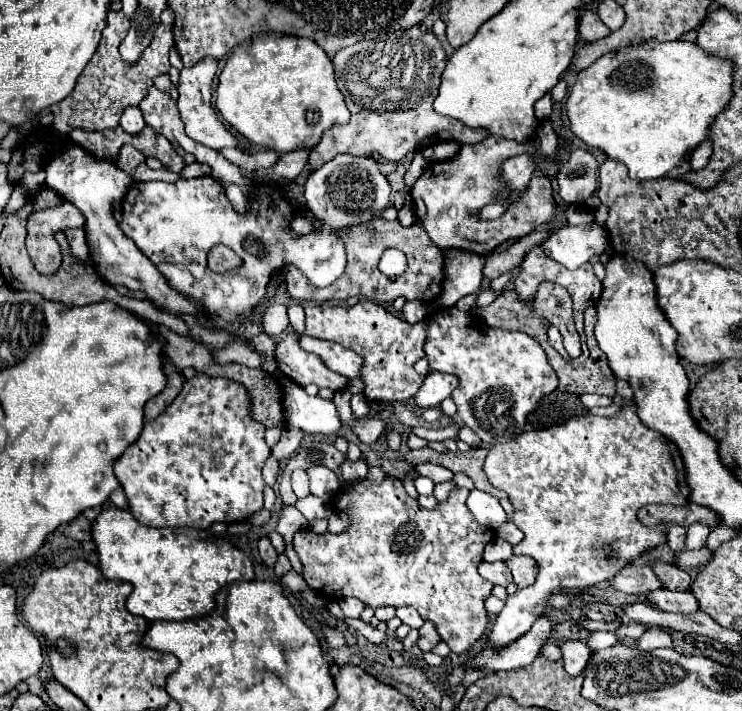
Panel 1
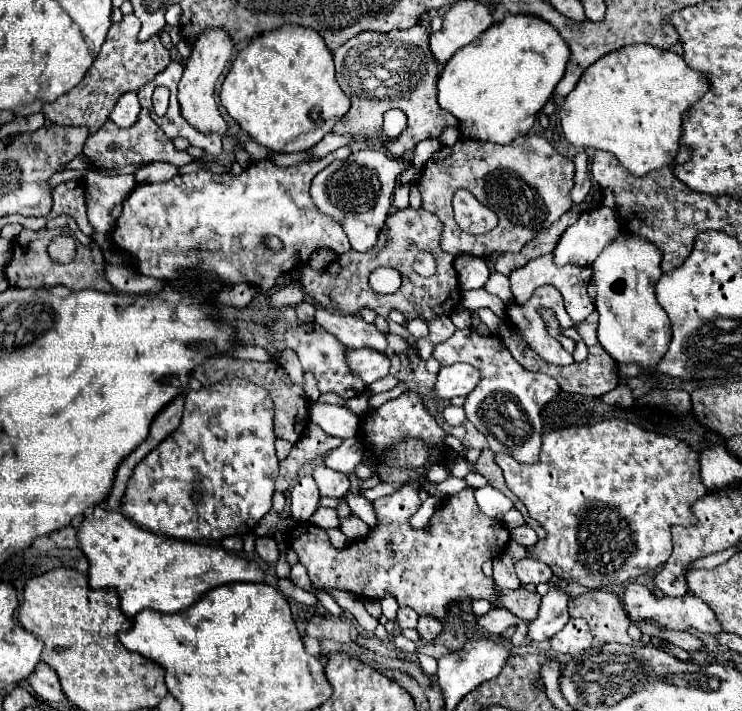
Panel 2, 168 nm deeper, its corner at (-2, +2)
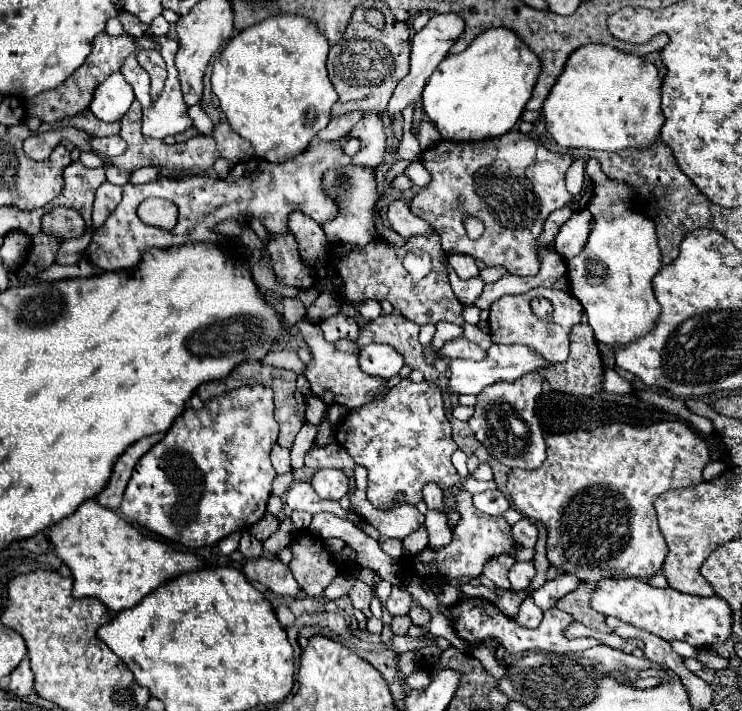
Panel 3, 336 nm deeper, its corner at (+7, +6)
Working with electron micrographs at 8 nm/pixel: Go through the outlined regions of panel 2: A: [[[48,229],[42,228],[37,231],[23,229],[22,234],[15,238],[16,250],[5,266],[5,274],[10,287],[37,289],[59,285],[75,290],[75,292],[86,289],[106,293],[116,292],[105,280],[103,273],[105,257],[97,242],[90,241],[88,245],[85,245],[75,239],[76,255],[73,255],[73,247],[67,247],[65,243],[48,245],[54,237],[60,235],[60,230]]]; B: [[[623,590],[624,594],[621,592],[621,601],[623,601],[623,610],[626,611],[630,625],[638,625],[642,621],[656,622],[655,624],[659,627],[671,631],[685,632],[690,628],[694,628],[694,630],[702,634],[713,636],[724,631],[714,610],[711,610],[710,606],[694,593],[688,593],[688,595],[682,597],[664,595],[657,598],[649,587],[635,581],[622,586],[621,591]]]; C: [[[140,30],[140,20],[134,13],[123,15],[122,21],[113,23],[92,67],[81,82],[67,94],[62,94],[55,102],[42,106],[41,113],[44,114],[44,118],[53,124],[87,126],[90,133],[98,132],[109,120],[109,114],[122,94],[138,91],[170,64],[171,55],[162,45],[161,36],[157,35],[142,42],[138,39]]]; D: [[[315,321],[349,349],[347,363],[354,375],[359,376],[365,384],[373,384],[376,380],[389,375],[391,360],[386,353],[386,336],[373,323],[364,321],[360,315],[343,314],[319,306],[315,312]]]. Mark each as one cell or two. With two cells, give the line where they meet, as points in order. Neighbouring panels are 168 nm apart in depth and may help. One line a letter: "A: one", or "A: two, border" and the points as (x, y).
A: two, border (48, 245), (45, 251), (55, 261), (68, 263), (75, 255)
B: one
C: one
D: two, border (349, 349), (369, 347), (385, 353)

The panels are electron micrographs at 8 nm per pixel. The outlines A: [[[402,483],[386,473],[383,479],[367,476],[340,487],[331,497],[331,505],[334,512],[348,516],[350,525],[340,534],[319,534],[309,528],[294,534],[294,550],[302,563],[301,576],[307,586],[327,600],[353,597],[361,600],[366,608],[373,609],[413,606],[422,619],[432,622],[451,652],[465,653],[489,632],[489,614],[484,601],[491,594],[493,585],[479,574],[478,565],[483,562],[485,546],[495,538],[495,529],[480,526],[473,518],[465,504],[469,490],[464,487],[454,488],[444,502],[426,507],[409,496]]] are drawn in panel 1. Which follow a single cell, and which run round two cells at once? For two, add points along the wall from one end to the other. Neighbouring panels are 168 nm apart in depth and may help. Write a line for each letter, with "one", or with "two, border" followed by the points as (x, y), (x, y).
A: one

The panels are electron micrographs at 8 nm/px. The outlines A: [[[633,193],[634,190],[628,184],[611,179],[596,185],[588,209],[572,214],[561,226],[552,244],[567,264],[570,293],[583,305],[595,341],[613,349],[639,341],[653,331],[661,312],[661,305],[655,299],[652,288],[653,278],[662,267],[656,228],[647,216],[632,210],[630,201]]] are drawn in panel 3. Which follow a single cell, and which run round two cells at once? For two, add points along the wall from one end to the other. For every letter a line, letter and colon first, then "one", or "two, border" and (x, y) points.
A: two, border (588, 208), (593, 219), (587, 239), (580, 251), (565, 261)

